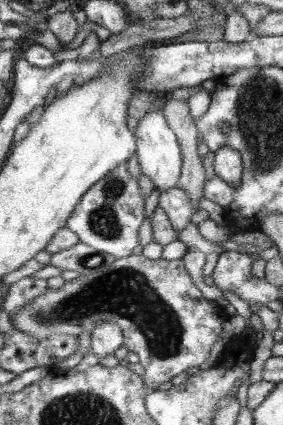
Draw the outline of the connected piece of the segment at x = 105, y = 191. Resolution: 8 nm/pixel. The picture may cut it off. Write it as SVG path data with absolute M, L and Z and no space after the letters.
M122 163L82 195L66 226L78 236L80 242L100 253L106 252L118 259L125 258L140 245L138 229L145 219L144 202L138 179L130 174L127 163Z

